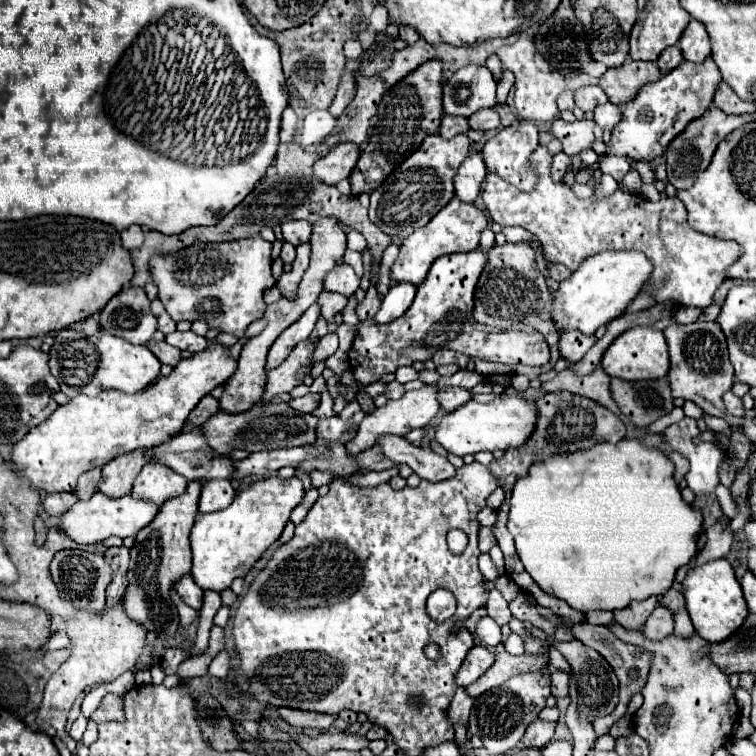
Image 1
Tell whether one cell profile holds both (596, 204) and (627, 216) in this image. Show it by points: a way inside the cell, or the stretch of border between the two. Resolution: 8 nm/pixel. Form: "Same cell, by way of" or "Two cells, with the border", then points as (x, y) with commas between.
Same cell, by way of (614, 217)

